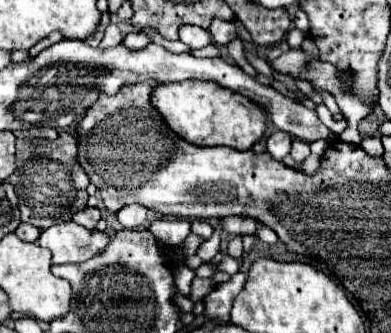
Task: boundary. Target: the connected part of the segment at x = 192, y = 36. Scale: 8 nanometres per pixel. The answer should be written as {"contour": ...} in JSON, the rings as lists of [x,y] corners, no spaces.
{"contour":[[[184,25],[184,27],[180,27],[178,35],[180,35],[180,41],[186,43],[190,49],[202,49],[208,43],[212,43],[210,33],[206,29],[202,29],[202,27],[196,27],[196,25]]]}

